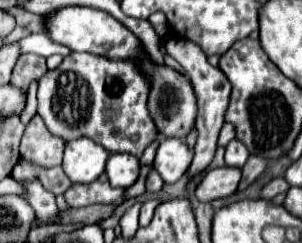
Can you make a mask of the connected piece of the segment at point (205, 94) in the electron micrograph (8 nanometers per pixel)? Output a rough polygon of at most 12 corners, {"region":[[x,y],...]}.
{"region":[[193,41],[165,51],[187,71],[197,95],[193,179],[215,155],[231,85]]}

